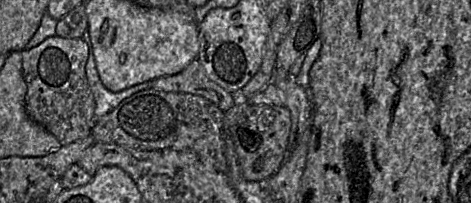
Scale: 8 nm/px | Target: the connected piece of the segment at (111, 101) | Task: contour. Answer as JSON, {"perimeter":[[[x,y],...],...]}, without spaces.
{"perimeter":[[[90,52],[86,67],[86,77],[95,99],[95,118],[100,118],[116,108],[124,99],[131,95],[151,88],[151,81],[146,81],[119,92],[109,91],[101,82],[93,54]]]}

